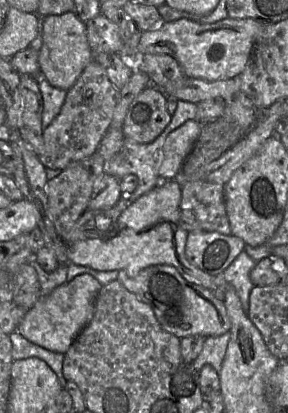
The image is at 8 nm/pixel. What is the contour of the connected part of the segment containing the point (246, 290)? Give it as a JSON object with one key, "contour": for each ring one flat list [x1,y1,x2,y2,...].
{"contour":[[245,250,222,273,223,280,230,284,237,292,243,310,247,313,249,309,249,297,254,284,250,279,250,273,256,265]]}

